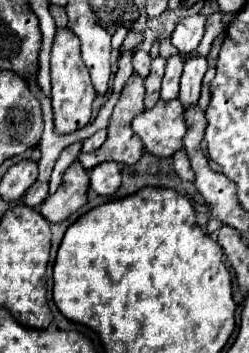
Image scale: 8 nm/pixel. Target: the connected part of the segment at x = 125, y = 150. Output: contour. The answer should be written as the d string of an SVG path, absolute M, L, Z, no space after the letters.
M133 74L133 76L125 82L123 92L121 92L121 96L119 96L119 100L117 100L117 104L115 104L115 108L113 108L113 114L111 114L111 120L109 120L109 136L107 136L107 142L105 142L99 150L95 150L95 152L91 152L91 154L79 152L77 160L83 164L85 170L91 170L91 168L95 168L95 166L99 166L101 162L107 162L107 160L119 162L119 164L123 164L123 166L131 166L131 164L139 162L139 158L141 158L141 154L143 154L143 144L141 144L139 136L131 130L131 120L145 110L145 106L143 106L143 96L145 96L143 78L139 78L137 74Z

